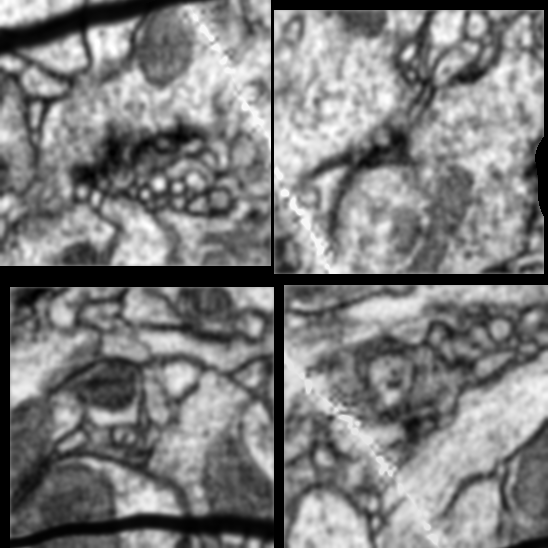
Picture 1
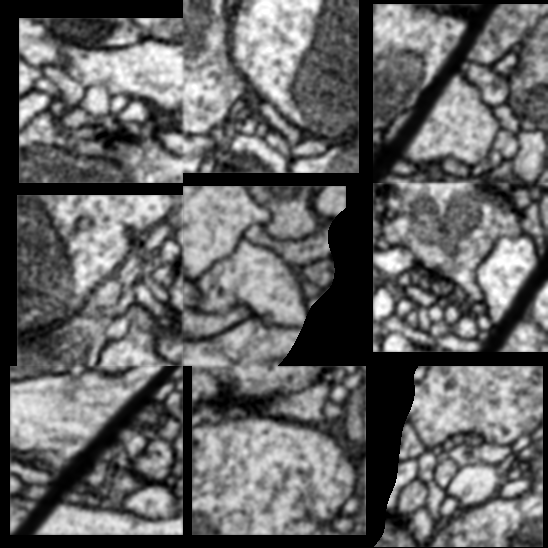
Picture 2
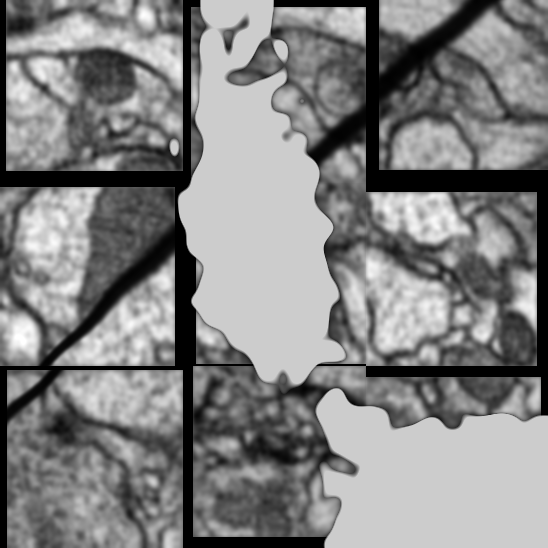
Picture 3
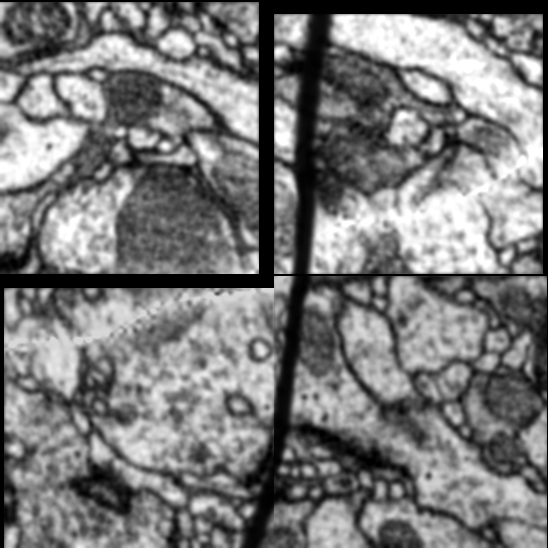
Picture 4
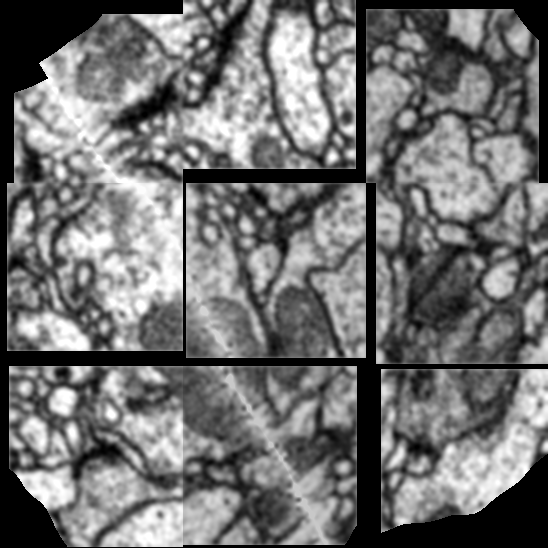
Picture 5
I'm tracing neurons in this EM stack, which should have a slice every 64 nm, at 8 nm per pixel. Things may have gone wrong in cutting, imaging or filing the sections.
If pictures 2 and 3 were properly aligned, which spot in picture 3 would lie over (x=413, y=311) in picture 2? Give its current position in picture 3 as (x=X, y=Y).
(x=269, y=415)

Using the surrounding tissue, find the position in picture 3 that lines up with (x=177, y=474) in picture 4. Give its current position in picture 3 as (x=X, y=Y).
(x=125, y=428)

